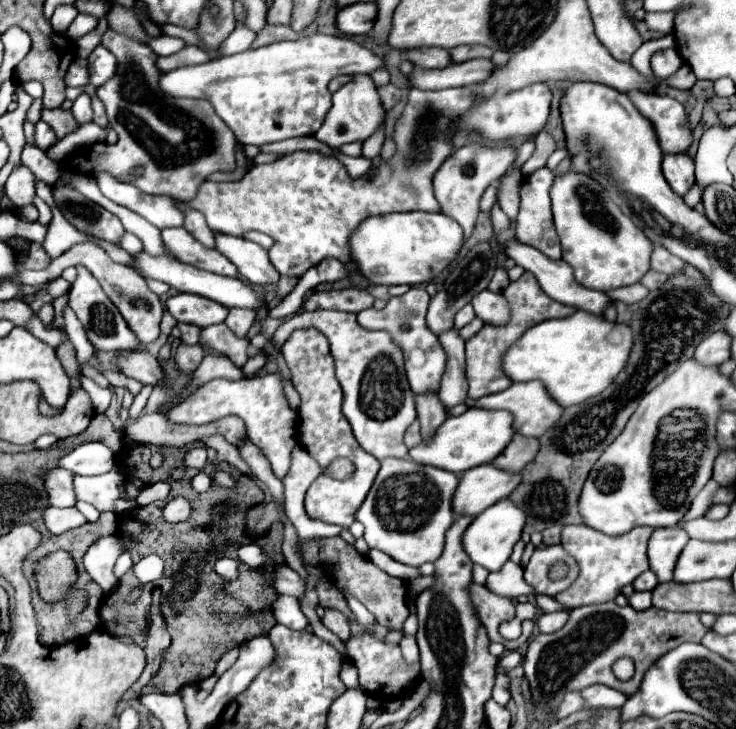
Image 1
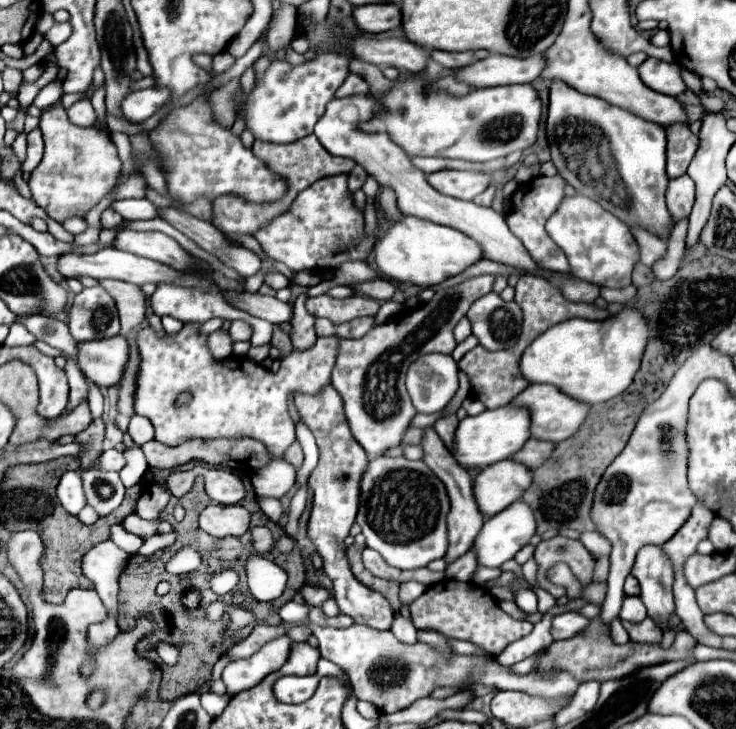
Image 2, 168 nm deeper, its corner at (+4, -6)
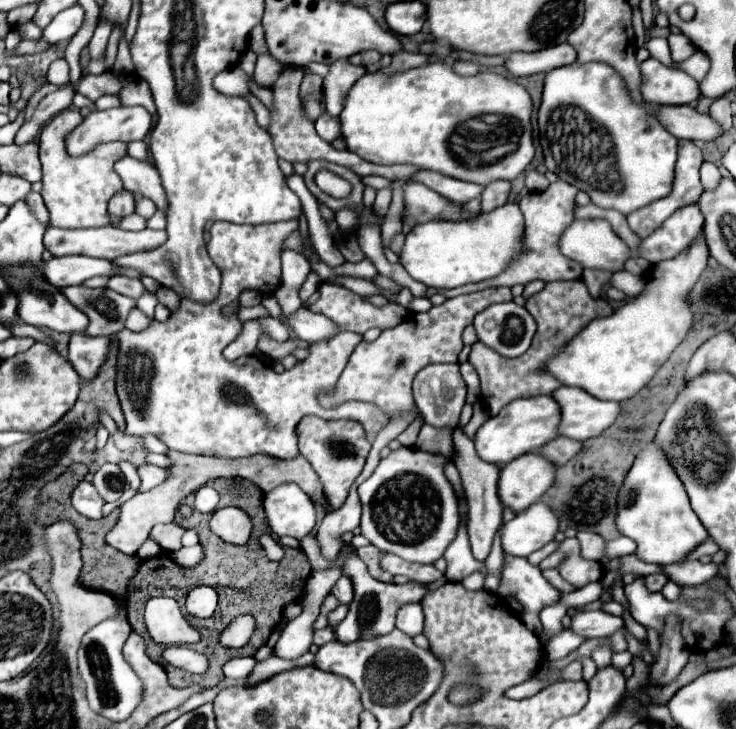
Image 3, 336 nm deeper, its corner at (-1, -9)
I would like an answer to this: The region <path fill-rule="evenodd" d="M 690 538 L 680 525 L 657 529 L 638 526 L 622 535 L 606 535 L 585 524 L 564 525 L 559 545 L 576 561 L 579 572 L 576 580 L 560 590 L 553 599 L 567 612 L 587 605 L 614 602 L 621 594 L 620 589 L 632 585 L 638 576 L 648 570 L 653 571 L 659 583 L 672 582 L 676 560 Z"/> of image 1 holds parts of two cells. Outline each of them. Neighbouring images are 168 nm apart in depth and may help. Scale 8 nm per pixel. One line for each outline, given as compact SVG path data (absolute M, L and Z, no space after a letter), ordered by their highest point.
M585 524L564 525L559 545L576 561L579 572L576 580L553 599L567 612L587 605L614 602L621 594L620 589L632 585L638 576L649 570L648 543L652 532L650 526L638 526L622 535L606 535Z
M680 525L653 529L651 535L648 543L649 570L657 576L659 583L672 582L676 560L691 537Z

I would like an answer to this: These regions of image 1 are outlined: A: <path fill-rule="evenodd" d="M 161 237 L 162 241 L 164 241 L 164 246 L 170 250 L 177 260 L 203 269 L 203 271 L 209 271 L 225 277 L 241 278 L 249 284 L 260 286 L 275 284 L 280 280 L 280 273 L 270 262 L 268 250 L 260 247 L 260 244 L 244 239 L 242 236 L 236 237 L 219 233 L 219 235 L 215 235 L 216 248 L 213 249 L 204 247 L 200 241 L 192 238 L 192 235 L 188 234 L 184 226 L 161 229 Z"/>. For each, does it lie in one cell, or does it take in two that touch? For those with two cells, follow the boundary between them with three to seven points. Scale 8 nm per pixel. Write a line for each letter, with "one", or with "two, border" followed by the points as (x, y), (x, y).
A: two, border (214, 248), (236, 267), (239, 277)

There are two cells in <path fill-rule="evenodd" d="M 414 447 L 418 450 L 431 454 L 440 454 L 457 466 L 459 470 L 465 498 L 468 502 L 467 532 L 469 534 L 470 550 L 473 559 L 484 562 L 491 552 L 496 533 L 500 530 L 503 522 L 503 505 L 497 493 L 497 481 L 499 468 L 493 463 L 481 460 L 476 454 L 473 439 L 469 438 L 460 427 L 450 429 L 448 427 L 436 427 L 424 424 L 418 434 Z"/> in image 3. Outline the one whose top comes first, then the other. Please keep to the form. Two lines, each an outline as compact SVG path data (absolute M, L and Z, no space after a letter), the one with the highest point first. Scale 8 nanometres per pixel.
M424 424L414 447L431 454L440 454L440 456L450 460L454 455L452 429Z
M460 427L452 429L452 441L454 455L452 462L459 470L465 498L468 502L467 532L469 534L470 550L473 559L484 562L491 552L496 533L500 530L503 522L503 505L497 493L497 481L499 479L499 468L493 463L481 460L476 454L473 439L469 438Z

